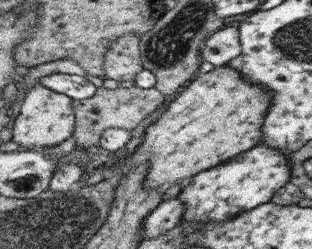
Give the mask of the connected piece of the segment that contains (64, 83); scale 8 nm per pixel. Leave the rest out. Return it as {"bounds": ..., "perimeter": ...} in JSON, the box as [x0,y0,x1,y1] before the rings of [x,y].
{"bounds":[37,73,98,100],"perimeter":[[[53,73],[47,77],[41,77],[37,83],[50,91],[72,97],[74,100],[89,99],[98,93],[97,85],[81,75]]]}

